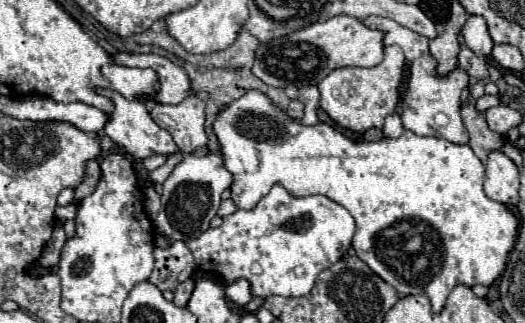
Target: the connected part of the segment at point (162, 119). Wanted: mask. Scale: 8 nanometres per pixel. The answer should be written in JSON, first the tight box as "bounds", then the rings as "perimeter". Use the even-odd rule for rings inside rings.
{"bounds":[150,94,208,154],"perimeter":[[[190,94],[174,106],[156,102],[150,106],[150,116],[172,134],[182,154],[204,148],[208,142],[204,132],[204,100],[198,94]]]}

